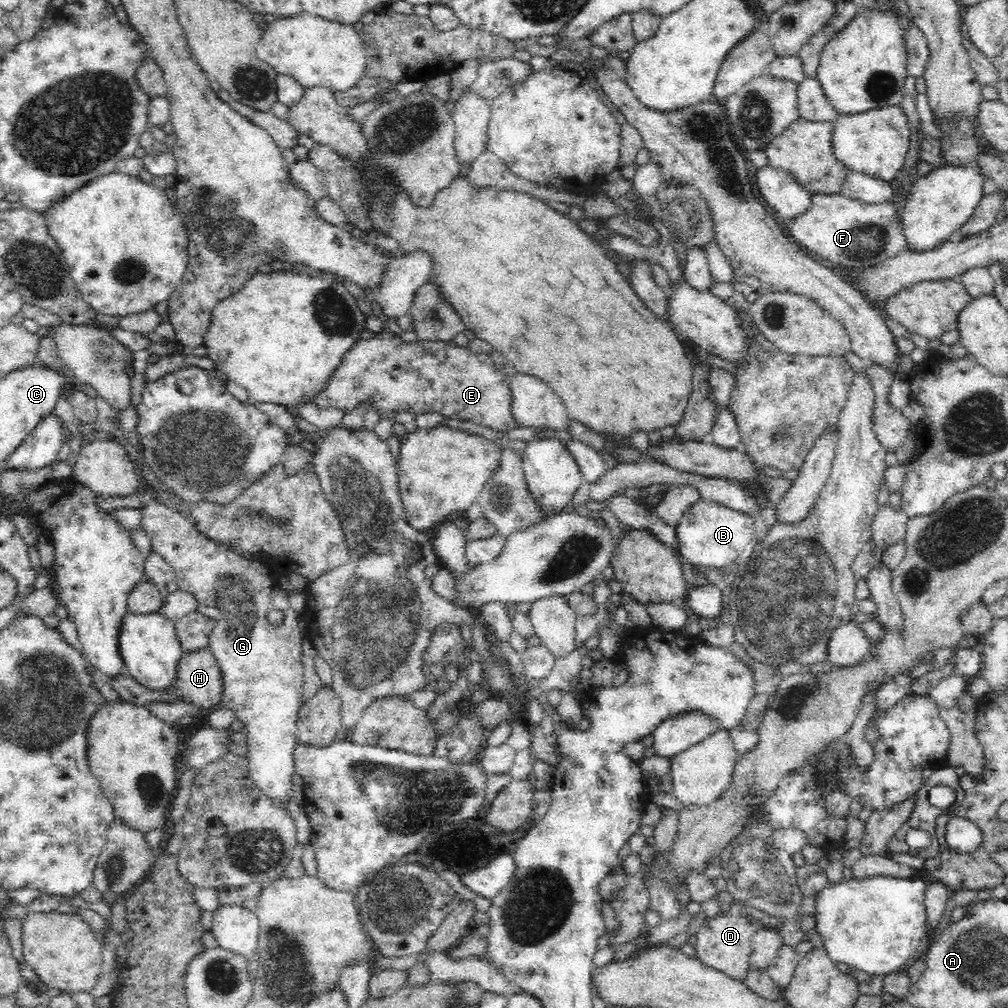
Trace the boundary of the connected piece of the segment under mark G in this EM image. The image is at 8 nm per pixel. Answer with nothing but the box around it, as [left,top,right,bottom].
[138,499,307,809]

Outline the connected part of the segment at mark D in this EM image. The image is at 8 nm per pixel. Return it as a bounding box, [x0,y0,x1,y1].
[696,911,756,982]

